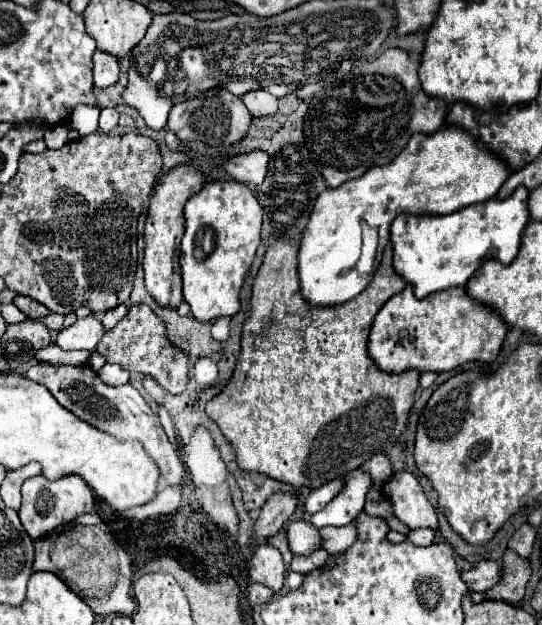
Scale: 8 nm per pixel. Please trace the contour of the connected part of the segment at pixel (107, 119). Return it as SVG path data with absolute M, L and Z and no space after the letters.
M101 109L99 129L103 133L109 133L113 127L117 127L117 121L119 121L119 111L117 109Z

